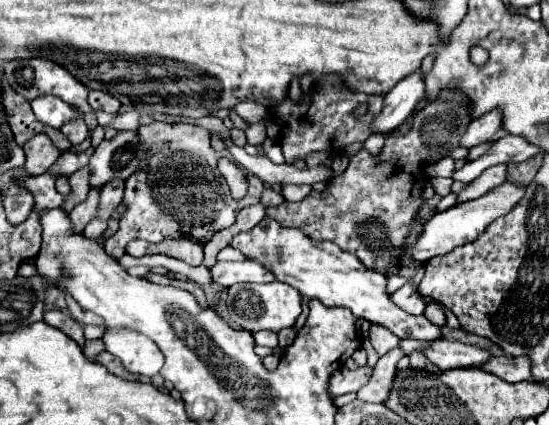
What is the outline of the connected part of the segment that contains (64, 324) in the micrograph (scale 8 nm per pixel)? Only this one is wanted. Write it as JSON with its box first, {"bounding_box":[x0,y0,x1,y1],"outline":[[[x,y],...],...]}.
{"bounding_box":[45,309,85,349],"outline":[[[53,309],[53,311],[47,311],[47,313],[45,313],[45,321],[47,321],[47,323],[51,323],[53,327],[61,329],[61,331],[63,331],[65,335],[69,335],[71,339],[77,339],[79,347],[81,347],[81,349],[85,349],[83,327],[81,327],[81,325],[79,325],[75,319],[71,319],[69,315],[65,315],[63,311]]]}

